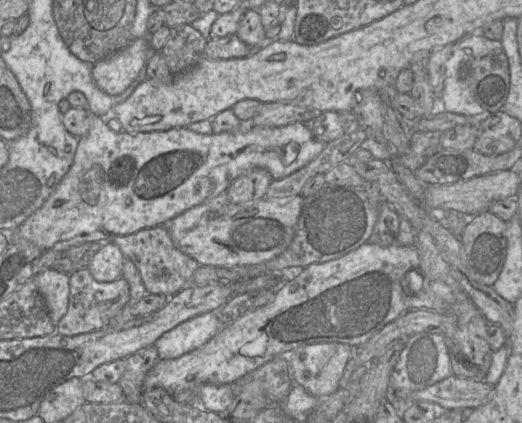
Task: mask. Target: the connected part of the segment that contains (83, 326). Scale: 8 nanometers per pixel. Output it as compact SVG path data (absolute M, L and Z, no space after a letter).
M87 267L78 269L70 275L68 308L56 326L56 332L72 336L99 330L111 322L111 319L131 303L128 282L120 277L111 282L100 282L93 278Z

